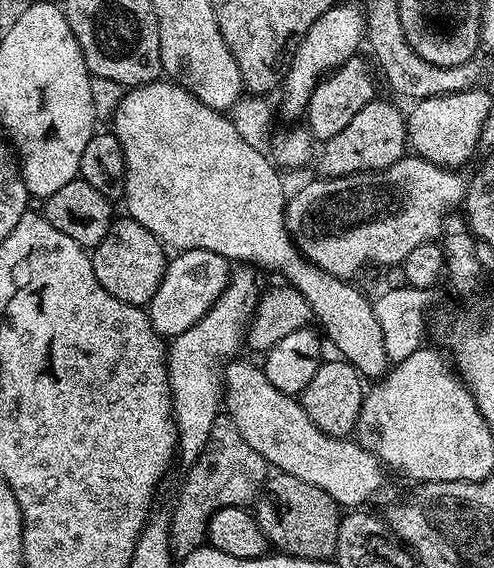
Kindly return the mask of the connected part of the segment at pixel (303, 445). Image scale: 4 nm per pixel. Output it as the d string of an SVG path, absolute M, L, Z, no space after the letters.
M232 361L225 368L225 411L237 425L241 437L261 453L276 472L309 481L325 489L343 509L359 509L383 487L385 468L354 438L327 435L310 419L300 400L269 385L262 366Z

